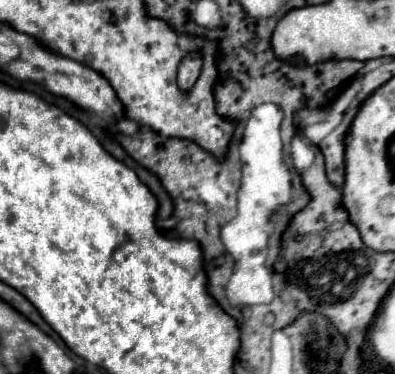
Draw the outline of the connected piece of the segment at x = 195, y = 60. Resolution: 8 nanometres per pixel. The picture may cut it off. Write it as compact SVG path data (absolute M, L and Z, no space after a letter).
M187 55L179 67L179 75L177 75L177 81L179 81L179 87L181 89L189 89L193 87L193 83L197 81L201 73L201 59L197 55Z

